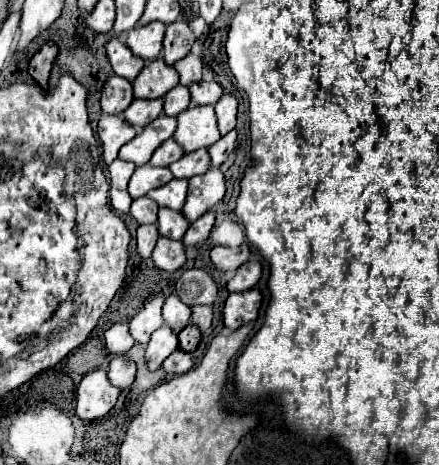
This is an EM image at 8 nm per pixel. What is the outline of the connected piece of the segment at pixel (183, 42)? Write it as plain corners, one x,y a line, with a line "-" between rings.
176,19
166,27
166,37
164,37
164,61
168,65
174,65
178,59
186,57
190,53
192,45
196,43
196,35
190,31
186,19

